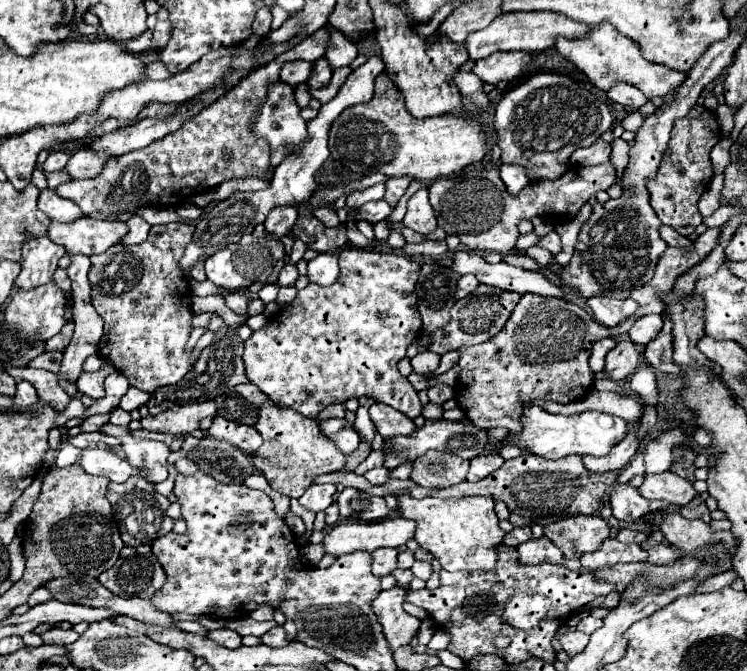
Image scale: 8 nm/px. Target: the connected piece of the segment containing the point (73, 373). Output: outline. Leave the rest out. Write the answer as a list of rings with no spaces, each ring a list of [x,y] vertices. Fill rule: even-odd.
[[[72,255],[72,265],[68,267],[68,275],[72,277],[72,315],[74,315],[74,337],[70,341],[70,345],[64,349],[64,359],[60,365],[62,373],[68,373],[68,377],[72,377],[72,381],[76,381],[76,377],[80,377],[82,373],[82,363],[88,355],[96,353],[100,347],[100,339],[104,335],[104,321],[100,321],[100,315],[92,309],[90,303],[90,283],[88,283],[88,269],[90,269],[90,261],[84,255]]]

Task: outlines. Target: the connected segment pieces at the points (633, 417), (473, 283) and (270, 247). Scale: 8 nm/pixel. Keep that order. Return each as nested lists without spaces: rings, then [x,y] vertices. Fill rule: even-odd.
[[[594,390],[586,399],[568,404],[559,404],[550,400],[534,399],[537,405],[549,413],[572,415],[588,410],[597,410],[622,417],[634,423],[641,418],[644,407],[631,397],[621,396],[614,392]]]
[[[472,273],[470,275],[462,275],[460,279],[458,279],[458,289],[456,289],[456,299],[462,299],[462,297],[466,297],[466,295],[470,295],[476,287],[480,285],[480,281],[476,279],[476,277],[472,277]]]
[[[244,235],[238,243],[228,245],[220,253],[206,259],[206,277],[218,287],[248,287],[254,281],[266,283],[272,267],[284,257],[284,245],[278,239],[256,239],[254,235]]]

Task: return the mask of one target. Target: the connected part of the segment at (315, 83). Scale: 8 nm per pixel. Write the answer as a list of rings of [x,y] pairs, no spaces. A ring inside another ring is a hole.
[[[324,57],[320,61],[316,61],[314,65],[316,65],[316,69],[312,69],[312,77],[308,79],[308,87],[310,89],[328,87],[330,77],[332,77],[332,69],[328,69],[328,63],[324,61]]]

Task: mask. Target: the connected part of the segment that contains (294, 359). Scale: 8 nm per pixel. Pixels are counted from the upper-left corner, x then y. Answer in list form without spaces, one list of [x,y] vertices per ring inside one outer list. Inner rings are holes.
[[[358,247],[342,249],[340,275],[334,285],[320,287],[310,283],[298,291],[296,299],[268,319],[268,323],[254,331],[244,343],[246,377],[262,393],[280,407],[294,409],[304,417],[318,421],[318,415],[330,403],[344,403],[350,397],[368,395],[374,401],[392,405],[406,417],[422,415],[422,403],[412,383],[400,375],[396,363],[406,357],[406,347],[422,331],[422,321],[416,311],[414,285],[420,265],[408,257],[394,253],[376,253]]]

